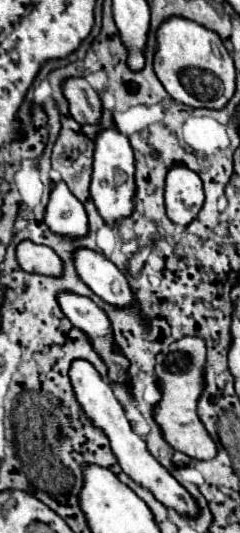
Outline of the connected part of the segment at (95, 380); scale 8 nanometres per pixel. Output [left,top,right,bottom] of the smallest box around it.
[71,361,199,517]

